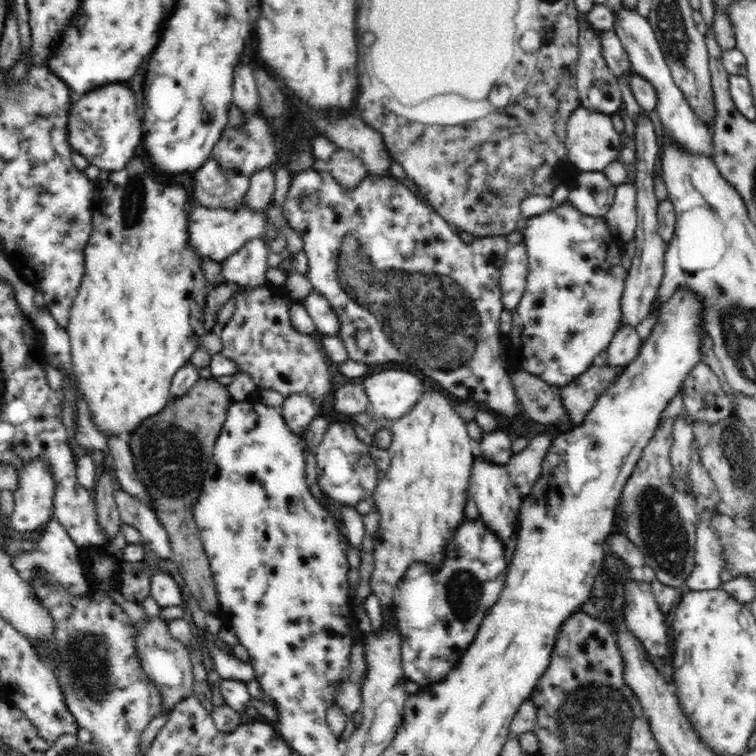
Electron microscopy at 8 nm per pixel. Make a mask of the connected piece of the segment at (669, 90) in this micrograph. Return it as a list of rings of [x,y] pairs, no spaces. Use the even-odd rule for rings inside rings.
[[[623,5],[614,14],[612,33],[616,34],[621,40],[634,72],[650,81],[650,84],[656,90],[658,98],[655,109],[660,116],[665,136],[669,136],[672,142],[677,142],[677,145],[684,150],[689,150],[690,154],[706,154],[713,158],[714,145],[712,145],[713,140],[709,127],[698,118],[680,88],[676,86],[650,21],[642,17],[637,10],[628,10]]]

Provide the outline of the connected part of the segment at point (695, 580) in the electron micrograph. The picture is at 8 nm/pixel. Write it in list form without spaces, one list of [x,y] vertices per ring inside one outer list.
[[[717,509],[702,510],[698,514],[698,530],[694,546],[694,570],[686,584],[689,590],[714,590],[721,586],[720,574],[725,569],[723,546],[712,530],[711,518]]]

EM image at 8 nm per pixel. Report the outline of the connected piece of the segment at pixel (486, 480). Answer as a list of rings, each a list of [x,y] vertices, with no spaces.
[[[476,454],[470,478],[468,495],[474,499],[480,519],[502,542],[508,542],[518,526],[523,496],[510,480],[505,465],[494,464]]]

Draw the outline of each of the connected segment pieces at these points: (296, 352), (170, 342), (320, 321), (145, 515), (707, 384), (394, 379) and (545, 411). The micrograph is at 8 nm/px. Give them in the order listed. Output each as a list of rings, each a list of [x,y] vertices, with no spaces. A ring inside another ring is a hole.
[[[269,285],[245,289],[244,293],[237,296],[236,311],[222,330],[221,354],[236,363],[238,373],[248,374],[259,390],[272,388],[280,392],[284,398],[292,394],[305,394],[313,400],[316,406],[324,406],[333,392],[332,374],[326,364],[328,359],[321,344],[316,342],[312,336],[297,332],[288,325],[289,311],[293,303],[288,290],[285,286],[278,289],[271,288]]]
[[[134,158],[124,170],[118,172],[100,172],[100,178],[93,180],[95,184],[95,196],[92,208],[92,232],[84,248],[84,274],[80,282],[78,295],[70,309],[69,322],[67,323],[67,337],[72,352],[72,371],[77,382],[77,388],[82,393],[83,399],[88,403],[92,421],[106,437],[118,437],[119,435],[132,435],[147,419],[154,414],[162,412],[166,404],[172,398],[171,382],[174,374],[190,361],[194,352],[200,347],[200,338],[206,331],[206,294],[208,294],[208,280],[203,272],[201,264],[204,257],[198,256],[189,245],[189,232],[187,231],[187,214],[192,208],[190,200],[189,183],[186,188],[178,184],[166,184],[154,178],[150,164],[146,164],[140,158]]]
[[[314,290],[310,297],[300,301],[300,303],[308,310],[308,314],[314,320],[318,333],[332,337],[339,336],[341,328],[339,319],[328,301],[326,301],[326,298],[320,295],[320,292]]]
[[[122,488],[115,492],[115,501],[123,524],[139,530],[144,544],[147,544],[156,556],[173,560],[168,533],[147,502],[128,494]]]
[[[702,361],[686,376],[681,395],[693,421],[714,425],[733,412],[730,399],[718,377]]]
[[[375,369],[363,381],[369,410],[391,422],[406,416],[424,392],[424,384],[410,372]]]
[[[515,368],[508,373],[521,410],[533,421],[556,427],[560,422],[564,422],[566,407],[562,405],[558,389],[552,388],[537,375],[526,373],[524,370]]]

